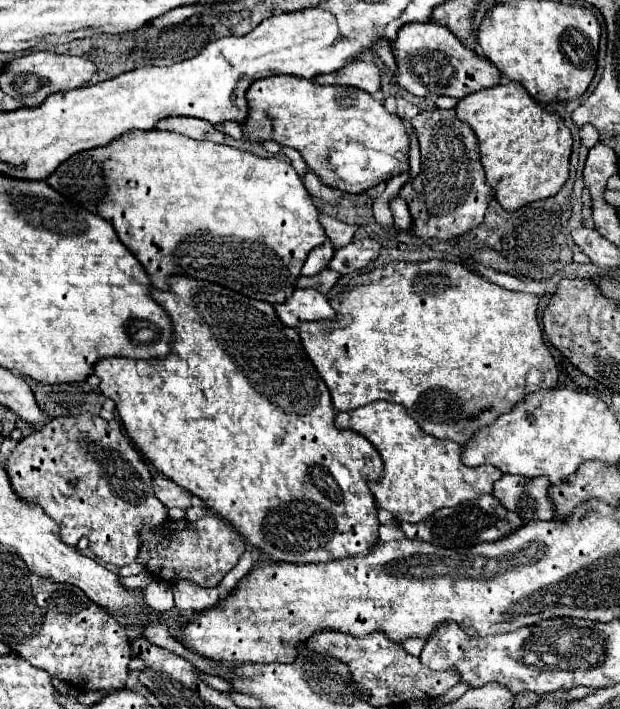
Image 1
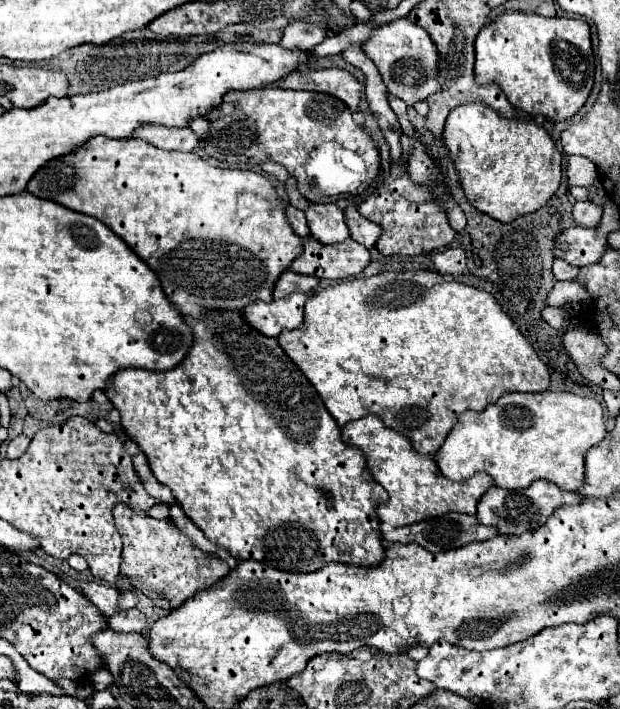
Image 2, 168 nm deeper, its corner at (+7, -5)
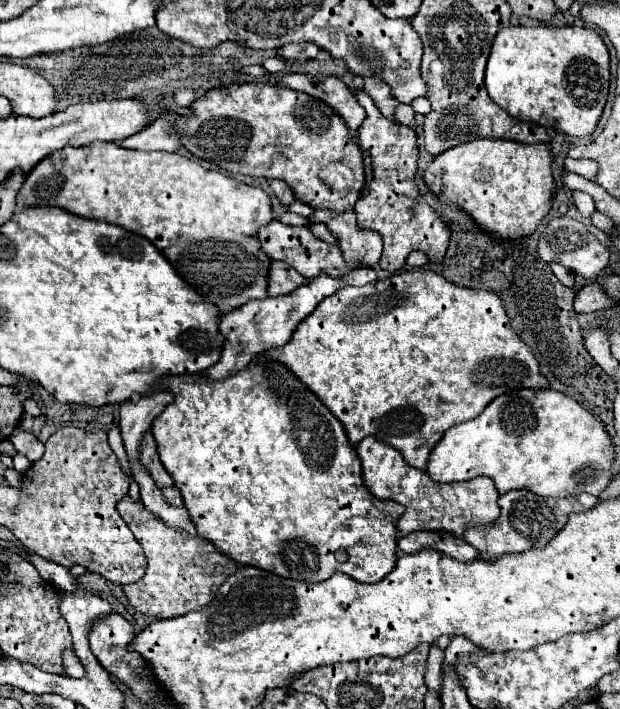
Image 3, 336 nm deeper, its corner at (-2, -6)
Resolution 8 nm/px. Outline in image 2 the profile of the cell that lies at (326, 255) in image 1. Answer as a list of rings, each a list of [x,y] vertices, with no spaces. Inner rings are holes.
[[[312,203],[306,209],[306,219],[310,233],[324,245],[332,245],[348,239],[348,227],[344,223],[344,215],[334,203],[326,203],[326,205]]]

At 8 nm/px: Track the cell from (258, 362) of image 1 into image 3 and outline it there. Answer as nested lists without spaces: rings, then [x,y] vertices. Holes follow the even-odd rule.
[[[261,352],[261,354],[257,354],[249,364],[247,364],[247,368],[239,371],[237,374],[226,378],[225,380],[210,380],[205,376],[199,376],[202,373],[196,374],[194,376],[163,376],[161,380],[157,380],[157,384],[155,384],[155,390],[167,390],[167,392],[171,392],[173,394],[173,402],[171,404],[167,404],[167,408],[155,418],[155,422],[153,422],[153,426],[151,426],[151,432],[153,432],[153,438],[155,438],[155,442],[157,442],[157,452],[159,452],[159,458],[161,458],[161,462],[163,462],[163,466],[165,466],[165,470],[169,472],[169,476],[173,478],[173,482],[175,482],[175,486],[179,488],[179,492],[181,492],[181,496],[183,496],[183,500],[185,500],[185,508],[187,508],[187,512],[189,512],[189,516],[191,516],[191,520],[193,520],[193,524],[197,526],[197,534],[201,536],[201,538],[205,538],[205,540],[209,540],[213,546],[217,546],[219,548],[219,552],[223,552],[223,554],[227,554],[229,558],[233,558],[235,562],[239,562],[239,564],[247,564],[247,566],[257,566],[257,568],[263,568],[263,570],[269,570],[269,572],[275,572],[275,574],[279,574],[279,576],[285,576],[285,578],[293,578],[293,580],[303,580],[303,582],[323,582],[323,580],[327,580],[327,578],[331,578],[333,576],[333,572],[335,570],[341,570],[341,572],[345,572],[345,574],[349,574],[351,578],[355,578],[355,580],[359,580],[359,582],[379,582],[381,578],[385,578],[393,568],[395,568],[395,562],[397,562],[397,526],[395,526],[395,522],[397,522],[397,518],[405,512],[405,506],[403,504],[397,504],[397,502],[393,502],[393,500],[379,500],[379,498],[375,498],[369,490],[367,490],[367,486],[365,486],[365,482],[363,482],[363,476],[361,476],[361,460],[359,460],[359,456],[357,456],[357,452],[355,452],[355,448],[353,448],[353,444],[349,442],[349,438],[347,438],[347,434],[345,434],[345,428],[343,428],[343,424],[323,406],[323,402],[287,368],[287,366],[283,366],[281,362],[275,362],[275,360],[271,360],[269,358],[269,354],[267,352]],[[337,550],[345,550],[347,552],[347,562],[337,562],[335,560],[335,552]]]

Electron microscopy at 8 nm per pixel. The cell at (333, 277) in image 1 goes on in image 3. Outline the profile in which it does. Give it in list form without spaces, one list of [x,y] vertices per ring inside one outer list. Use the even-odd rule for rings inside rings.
[[[273,262],[269,270],[269,296],[285,296],[295,292],[307,280],[293,268],[287,268],[283,262]]]

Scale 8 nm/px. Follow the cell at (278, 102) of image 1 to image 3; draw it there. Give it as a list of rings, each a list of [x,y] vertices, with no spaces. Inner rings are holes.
[[[251,82],[251,84],[231,84],[231,86],[225,86],[225,88],[215,88],[215,90],[209,90],[203,98],[195,100],[191,104],[191,110],[193,110],[193,116],[187,118],[187,116],[181,116],[179,118],[179,128],[183,130],[183,146],[195,154],[197,158],[203,158],[203,160],[209,160],[209,162],[215,162],[219,168],[225,168],[229,172],[239,172],[239,174],[247,174],[247,176],[263,176],[267,180],[273,180],[273,178],[279,178],[279,180],[285,180],[291,190],[295,192],[295,198],[313,206],[313,208],[329,208],[333,212],[343,212],[345,208],[351,206],[351,196],[353,196],[353,204],[355,200],[361,196],[361,190],[365,188],[365,160],[363,160],[363,150],[359,148],[357,144],[357,138],[351,136],[351,130],[347,128],[345,120],[331,108],[327,106],[323,100],[317,100],[305,92],[295,92],[291,88],[285,88],[285,86],[273,86],[273,84],[265,84],[265,82]]]

